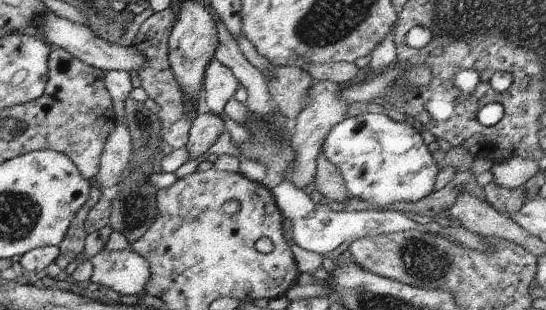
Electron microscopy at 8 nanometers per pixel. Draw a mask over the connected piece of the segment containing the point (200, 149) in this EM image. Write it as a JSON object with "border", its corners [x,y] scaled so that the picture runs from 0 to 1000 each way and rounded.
{"border":[[[370,355],[368,365],[350,384],[348,419],[342,452],[342,487],[346,516],[361,513],[375,500],[397,448],[410,426],[408,387],[394,374],[383,355]]]}

